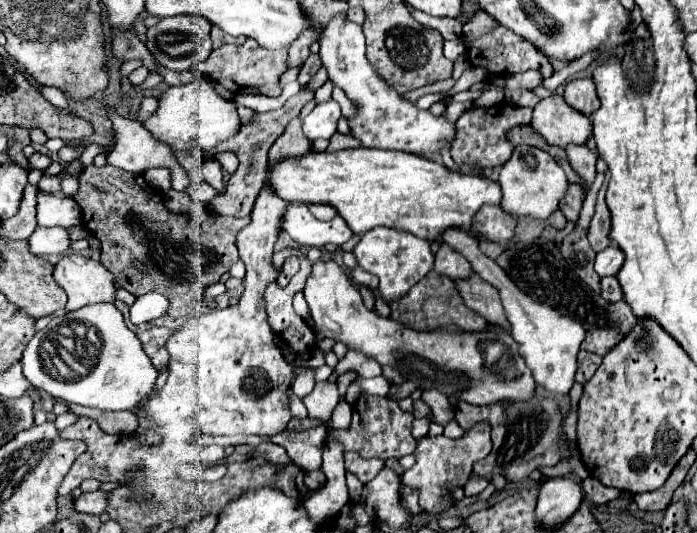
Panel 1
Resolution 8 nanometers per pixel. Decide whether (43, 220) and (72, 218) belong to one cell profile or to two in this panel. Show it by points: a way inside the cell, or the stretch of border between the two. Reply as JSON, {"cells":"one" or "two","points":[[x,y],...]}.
{"cells":"one","points":[[57,215]]}

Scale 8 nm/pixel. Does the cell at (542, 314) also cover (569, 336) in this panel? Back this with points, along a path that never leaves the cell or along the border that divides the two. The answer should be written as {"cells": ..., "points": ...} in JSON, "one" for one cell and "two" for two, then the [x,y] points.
{"cells":"one","points":[[556,325]]}

